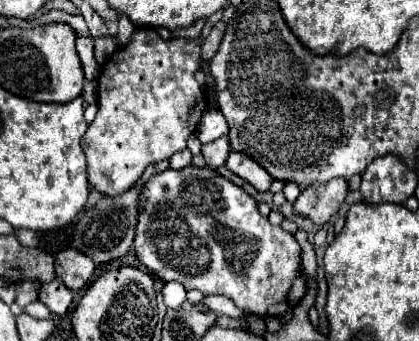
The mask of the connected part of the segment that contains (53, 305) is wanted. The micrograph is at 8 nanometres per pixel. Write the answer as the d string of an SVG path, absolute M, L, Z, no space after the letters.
M54 278L50 284L44 284L40 288L40 302L44 302L50 312L54 312L56 316L64 316L66 310L70 308L72 304L72 292L58 280Z

